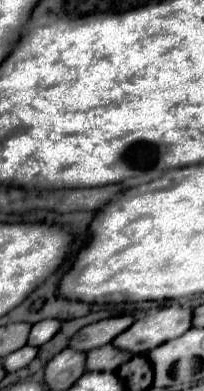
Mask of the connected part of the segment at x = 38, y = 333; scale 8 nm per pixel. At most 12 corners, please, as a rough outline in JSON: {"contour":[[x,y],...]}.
{"contour":[[51,318],[31,328],[29,344],[37,348],[59,332],[63,320]]}

